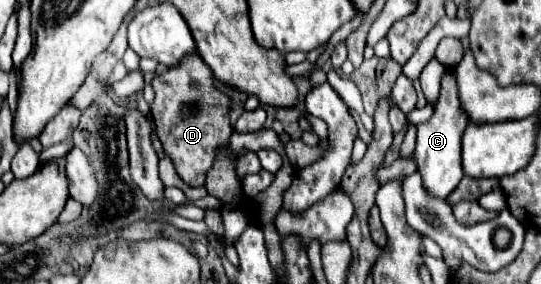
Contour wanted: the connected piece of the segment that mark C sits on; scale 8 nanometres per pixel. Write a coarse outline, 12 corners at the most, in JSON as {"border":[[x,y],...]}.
{"border":[[455,69],[441,79],[429,121],[417,125],[425,189],[447,197],[461,181],[469,123]]}

